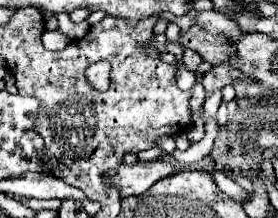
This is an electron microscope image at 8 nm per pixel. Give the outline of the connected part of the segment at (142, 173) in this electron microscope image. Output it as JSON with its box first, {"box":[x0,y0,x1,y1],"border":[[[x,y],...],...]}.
{"box":[111,161,177,197],"border":[[[137,161],[135,165],[121,165],[119,171],[115,171],[115,175],[111,177],[111,183],[115,183],[121,189],[121,197],[141,195],[159,179],[171,177],[175,173],[177,169],[169,161]]]}

